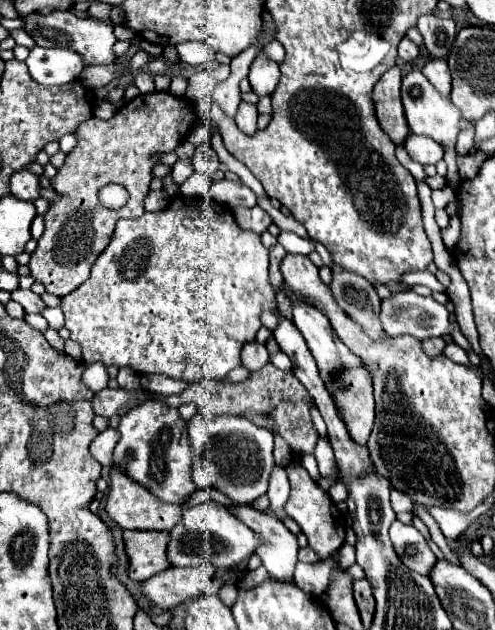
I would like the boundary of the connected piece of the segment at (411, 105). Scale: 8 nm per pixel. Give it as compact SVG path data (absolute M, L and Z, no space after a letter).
M415 69L409 71L401 81L401 101L403 101L403 111L405 111L409 131L415 135L427 135L437 143L445 145L445 161L449 165L447 181L457 181L453 179L453 175L455 175L455 141L459 135L459 119L461 119L459 109L449 99L441 97L439 91L425 79L425 75Z

